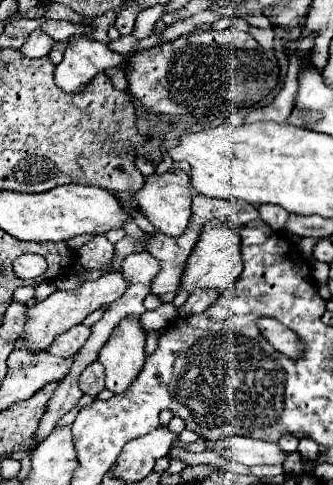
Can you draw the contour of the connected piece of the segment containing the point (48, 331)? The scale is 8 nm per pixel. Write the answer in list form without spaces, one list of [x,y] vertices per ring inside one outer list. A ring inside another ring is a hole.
[[[118,271],[118,273],[106,273],[106,275],[98,277],[98,279],[86,281],[80,287],[70,289],[70,291],[54,291],[48,299],[44,299],[38,305],[28,309],[28,323],[26,323],[26,331],[24,331],[22,339],[32,345],[30,351],[48,349],[58,333],[66,331],[68,327],[72,327],[76,323],[82,323],[86,319],[86,315],[92,313],[94,309],[100,309],[100,307],[110,305],[112,301],[120,299],[126,289],[128,289],[128,281]]]

